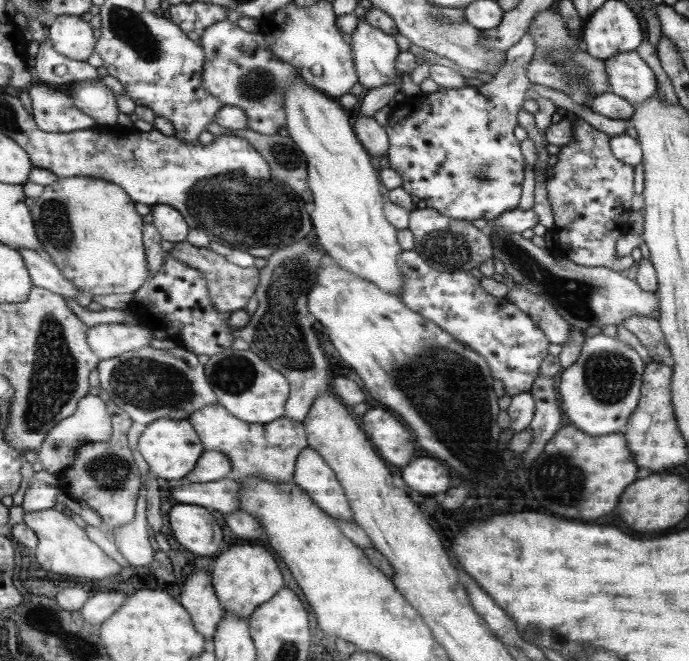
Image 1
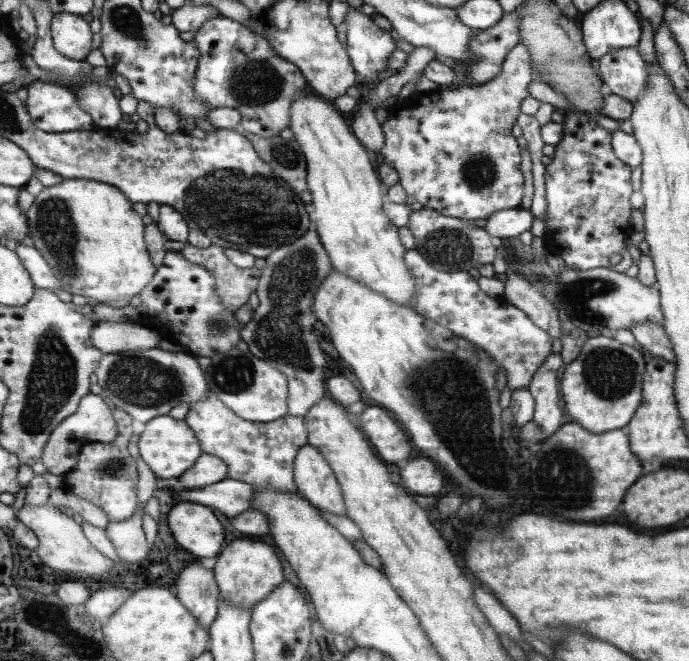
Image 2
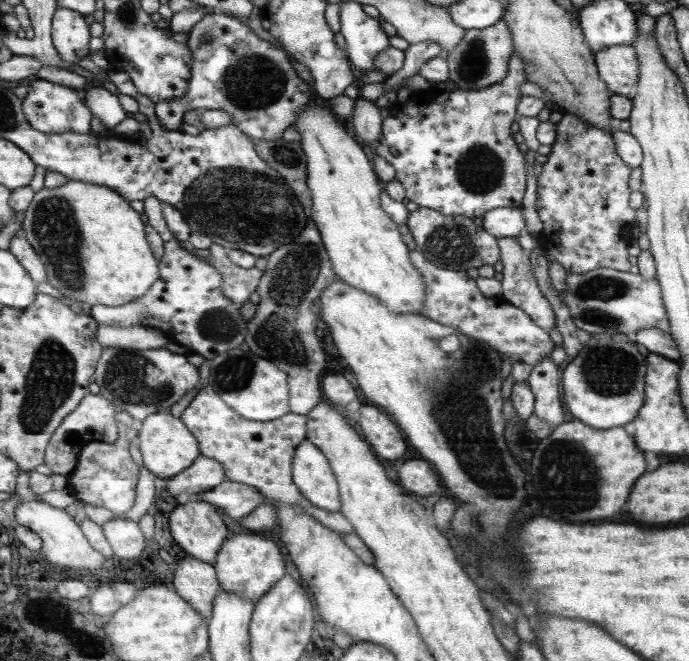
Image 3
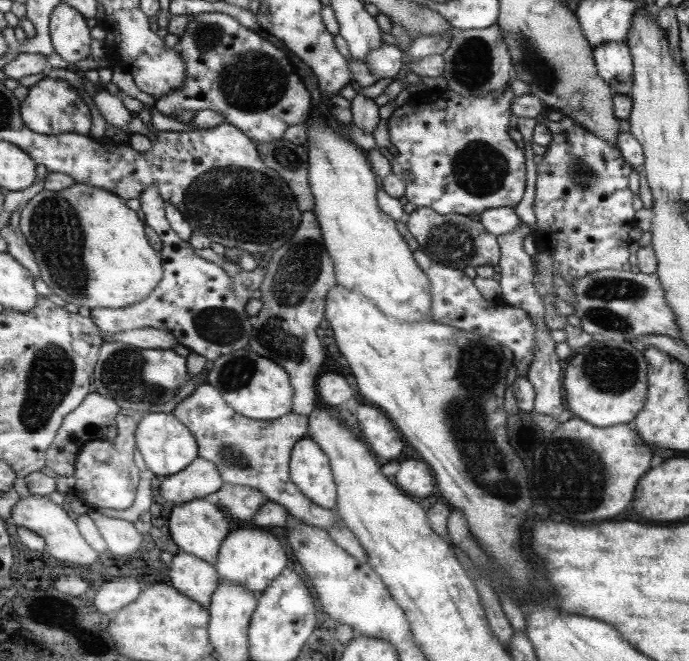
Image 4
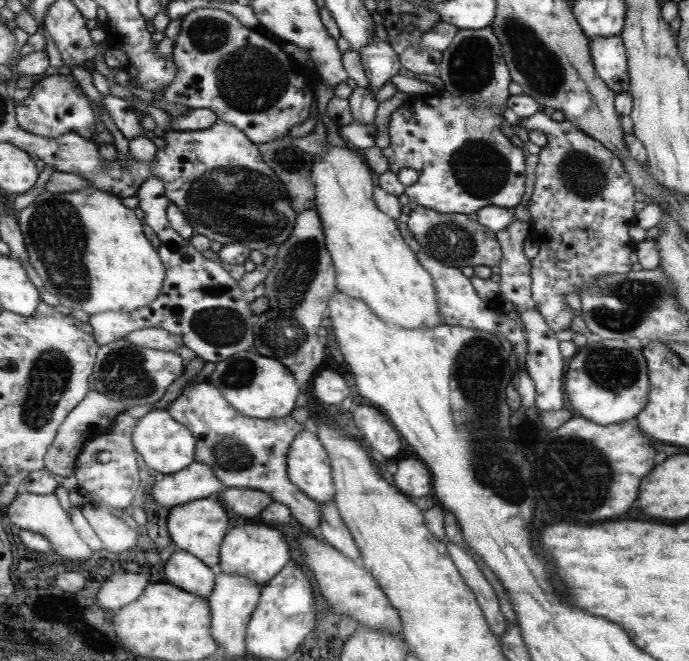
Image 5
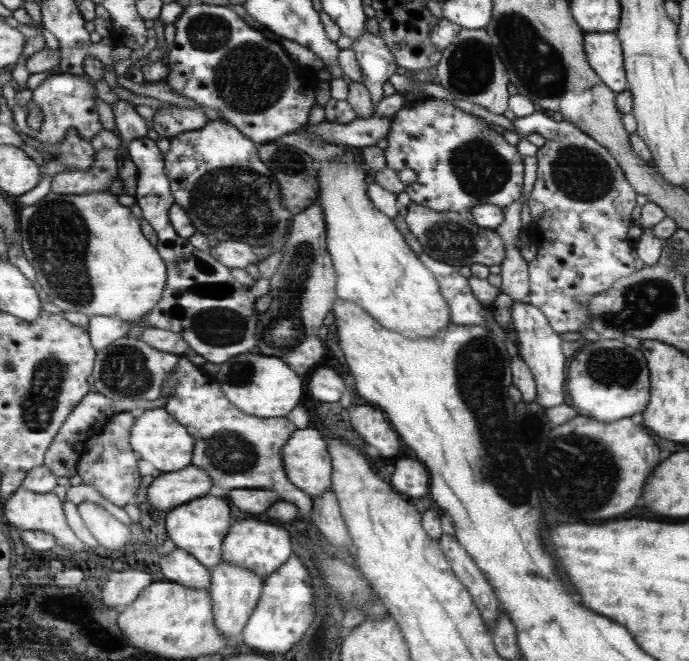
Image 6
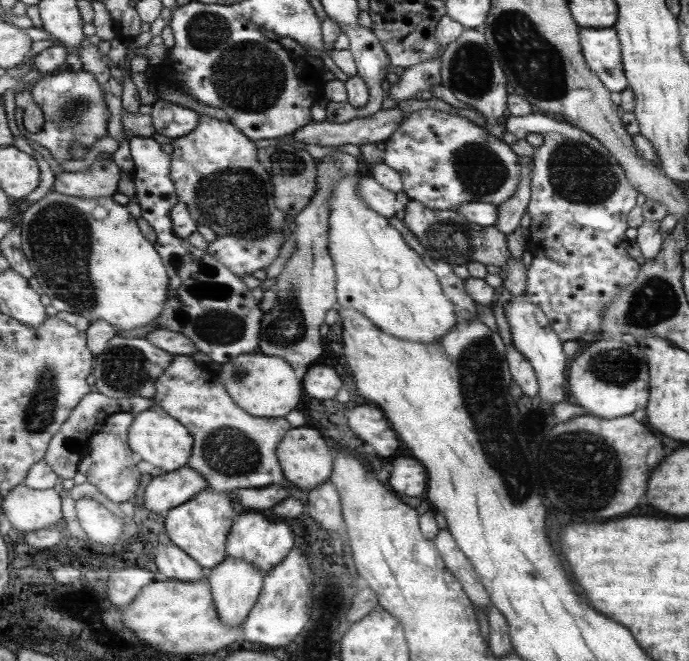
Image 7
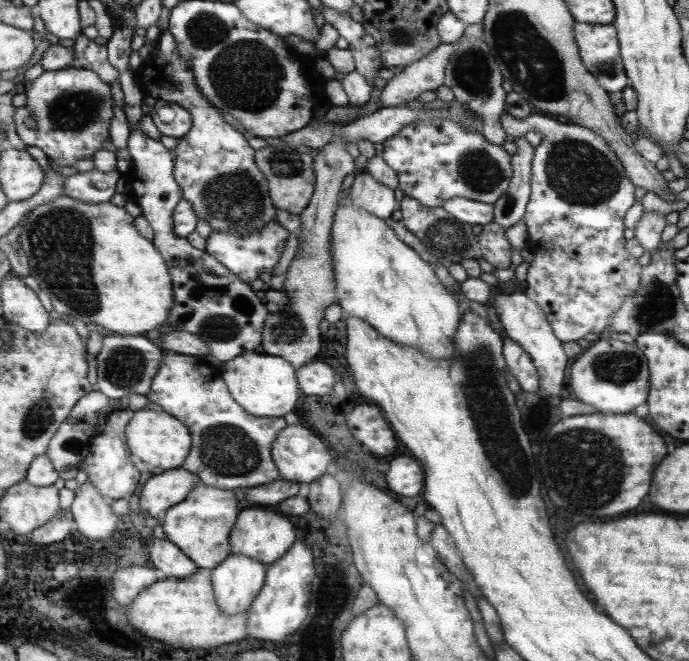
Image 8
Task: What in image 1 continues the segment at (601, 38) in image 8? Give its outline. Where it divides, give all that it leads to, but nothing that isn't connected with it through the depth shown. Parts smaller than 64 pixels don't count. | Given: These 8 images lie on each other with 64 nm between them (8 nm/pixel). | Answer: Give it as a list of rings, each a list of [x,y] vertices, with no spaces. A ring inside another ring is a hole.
[[[633,50],[613,54],[603,60],[607,73],[607,90],[635,106],[651,97],[657,87],[653,72]]]

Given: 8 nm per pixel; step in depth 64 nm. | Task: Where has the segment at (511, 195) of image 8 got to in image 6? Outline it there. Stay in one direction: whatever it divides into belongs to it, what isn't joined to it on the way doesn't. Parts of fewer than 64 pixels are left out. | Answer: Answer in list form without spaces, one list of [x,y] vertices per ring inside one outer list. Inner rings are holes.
[[[518,199],[501,209],[503,222],[495,230],[505,240],[505,259],[500,265],[501,284],[498,290],[509,296],[510,302],[523,303],[528,292],[528,263],[521,257],[519,248],[515,247],[517,236],[526,230],[519,219],[521,200]]]

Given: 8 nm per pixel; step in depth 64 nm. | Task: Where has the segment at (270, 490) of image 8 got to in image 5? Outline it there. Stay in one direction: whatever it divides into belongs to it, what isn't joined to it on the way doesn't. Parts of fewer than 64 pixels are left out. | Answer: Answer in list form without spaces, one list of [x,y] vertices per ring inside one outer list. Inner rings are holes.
[[[224,487],[216,495],[229,510],[233,510],[237,516],[254,519],[259,512],[271,503],[271,496],[260,490],[248,489],[245,487]]]

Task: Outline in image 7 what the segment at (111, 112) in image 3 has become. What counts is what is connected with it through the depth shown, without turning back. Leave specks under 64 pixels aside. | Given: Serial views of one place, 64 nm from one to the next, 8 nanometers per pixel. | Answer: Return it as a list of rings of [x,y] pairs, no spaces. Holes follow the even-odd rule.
[[[121,109],[121,128],[125,133],[125,140],[118,142],[118,148],[111,154],[112,162],[120,171],[129,172],[133,170],[133,161],[129,151],[129,140],[132,137],[149,138],[152,137],[154,129],[150,115],[141,113],[129,113]]]

